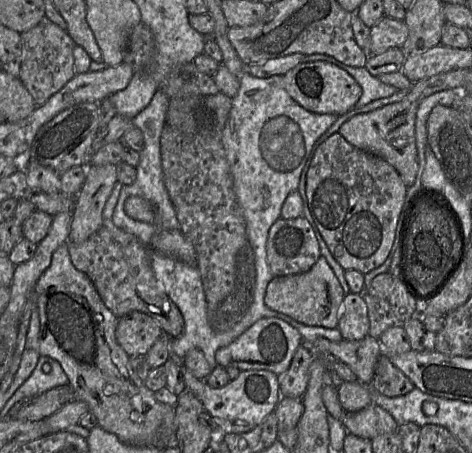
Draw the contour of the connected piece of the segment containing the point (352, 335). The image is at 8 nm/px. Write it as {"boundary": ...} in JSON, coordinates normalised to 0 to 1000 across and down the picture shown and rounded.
{"boundary":[[[737,647],[725,669],[725,684],[714,717],[725,748],[765,751],[780,740],[780,684],[767,651]]]}

